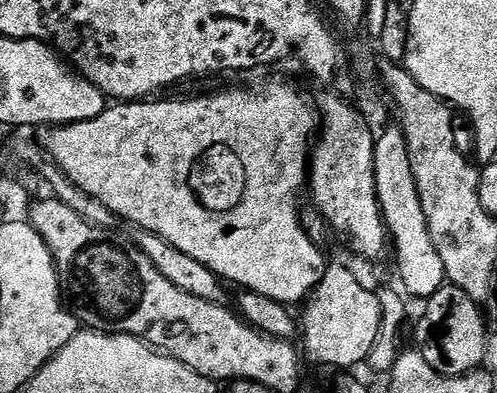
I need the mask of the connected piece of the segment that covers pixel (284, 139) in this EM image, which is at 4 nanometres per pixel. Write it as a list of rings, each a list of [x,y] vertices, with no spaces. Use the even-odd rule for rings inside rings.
[[[273,78],[270,82],[261,82],[258,86],[249,86],[246,90],[221,90],[218,94],[205,94],[202,98],[185,98],[182,102],[157,102],[161,100],[129,100],[124,104],[110,105],[95,120],[87,120],[86,122],[76,122],[70,126],[59,126],[52,131],[53,134],[49,138],[49,146],[47,145],[47,154],[52,161],[57,163],[57,167],[75,183],[79,188],[83,188],[83,192],[87,192],[92,198],[98,198],[108,210],[112,212],[118,219],[126,218],[129,222],[134,222],[134,227],[142,230],[149,230],[155,236],[159,236],[163,240],[167,240],[171,244],[175,244],[175,248],[179,248],[179,252],[187,252],[187,256],[195,256],[195,260],[199,260],[199,264],[207,264],[207,268],[211,268],[211,272],[215,272],[226,283],[234,282],[237,288],[241,290],[250,290],[251,292],[259,292],[259,296],[267,296],[273,302],[283,302],[286,304],[294,304],[293,302],[304,303],[310,297],[320,281],[323,280],[327,258],[324,258],[322,247],[316,246],[311,239],[308,238],[307,232],[300,224],[298,218],[299,203],[301,198],[301,189],[306,189],[307,179],[309,177],[309,168],[311,165],[311,143],[314,141],[315,135],[319,130],[319,110],[316,105],[309,103],[309,98],[296,86],[293,82],[284,82],[281,78]]]

